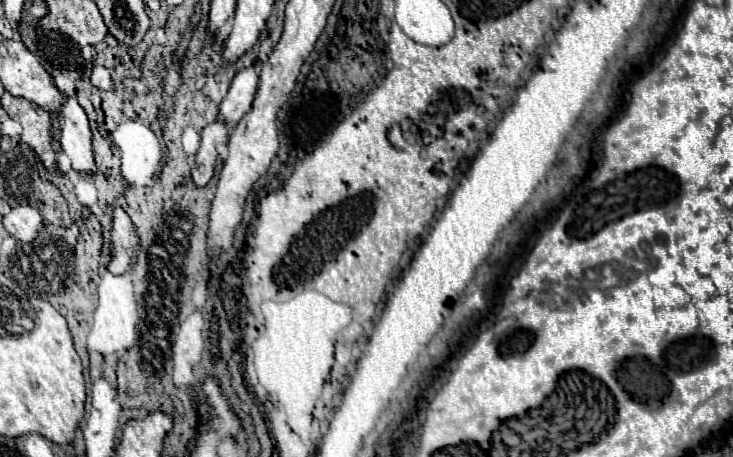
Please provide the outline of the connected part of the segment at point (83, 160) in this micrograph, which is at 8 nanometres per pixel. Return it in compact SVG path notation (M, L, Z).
M68 96L60 108L60 144L64 154L70 158L72 168L78 172L94 174L92 156L92 134L84 108L78 104L76 96Z

